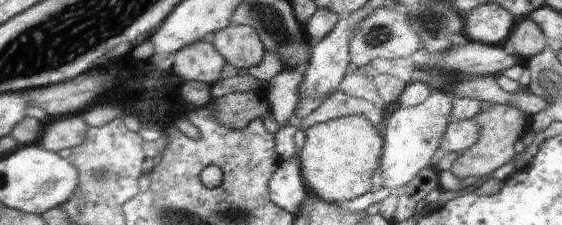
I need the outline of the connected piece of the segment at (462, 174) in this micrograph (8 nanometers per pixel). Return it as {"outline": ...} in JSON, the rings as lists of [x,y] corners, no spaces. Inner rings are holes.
{"outline":[[[493,103],[489,110],[479,111],[479,114],[472,120],[479,124],[479,138],[473,146],[462,152],[450,168],[450,171],[460,180],[487,176],[507,164],[517,154],[515,144],[518,144],[518,140],[525,134],[525,130],[532,126],[532,116],[523,112],[523,109],[508,104]],[[519,128],[523,128],[523,130],[519,130]]]}

